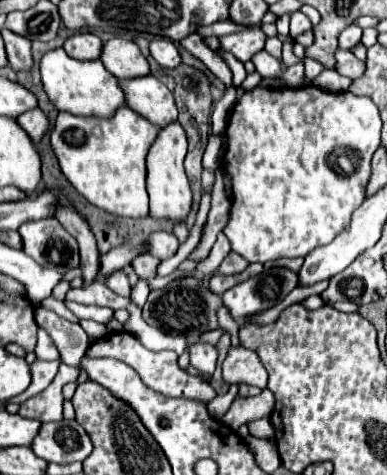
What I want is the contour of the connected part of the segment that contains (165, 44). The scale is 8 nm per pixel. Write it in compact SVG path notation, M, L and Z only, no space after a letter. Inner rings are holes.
M156 39L156 41L152 41L150 43L150 55L162 67L170 67L172 69L172 67L178 67L182 63L176 45L172 41L168 41L168 39Z

